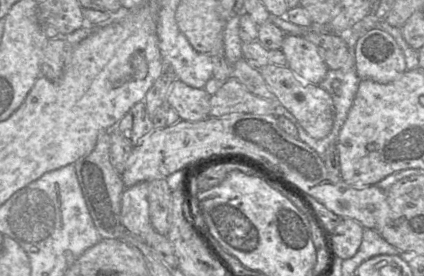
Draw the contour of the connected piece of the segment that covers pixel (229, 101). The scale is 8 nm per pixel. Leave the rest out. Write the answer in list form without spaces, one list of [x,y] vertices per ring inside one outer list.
[[[231,77],[211,95],[209,117],[219,118],[236,113],[273,114],[273,103],[252,94],[243,84]]]

